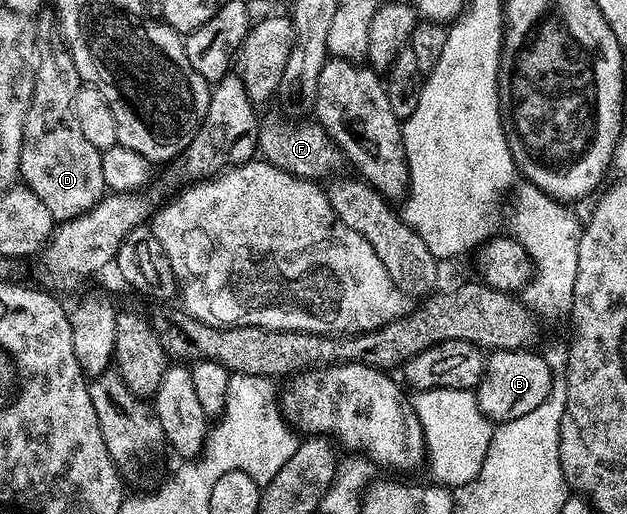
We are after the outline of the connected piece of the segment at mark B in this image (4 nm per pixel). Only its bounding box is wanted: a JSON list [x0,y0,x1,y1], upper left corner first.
[475,349,554,424]

